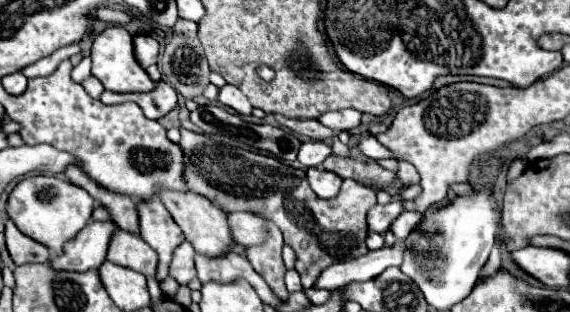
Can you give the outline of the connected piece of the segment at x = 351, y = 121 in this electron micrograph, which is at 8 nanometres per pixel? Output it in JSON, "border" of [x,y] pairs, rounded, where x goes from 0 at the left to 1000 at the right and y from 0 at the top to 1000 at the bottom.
{"border":[[[595,349],[595,356],[577,356],[560,375],[560,388],[584,413],[584,420],[602,420],[602,413],[623,413],[633,401],[633,362],[623,349]]]}

